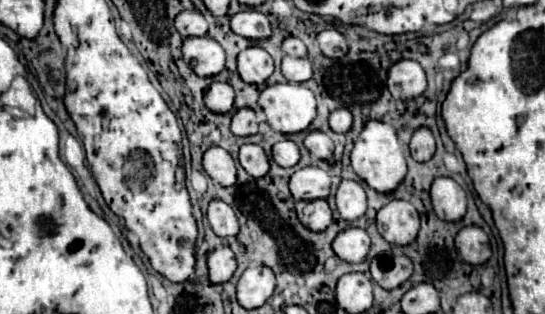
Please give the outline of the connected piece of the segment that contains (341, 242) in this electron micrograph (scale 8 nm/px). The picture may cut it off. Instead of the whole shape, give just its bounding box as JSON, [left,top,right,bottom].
[332,228,370,262]

